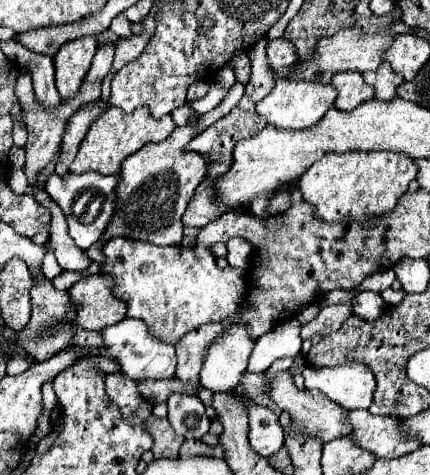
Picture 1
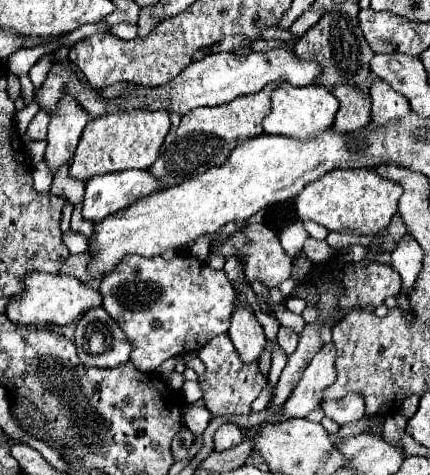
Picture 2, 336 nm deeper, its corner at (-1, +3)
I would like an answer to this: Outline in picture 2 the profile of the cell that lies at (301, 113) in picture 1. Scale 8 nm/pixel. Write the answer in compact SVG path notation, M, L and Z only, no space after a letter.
M282 83L272 93L272 111L262 119L262 127L266 135L286 135L300 141L308 141L318 137L328 127L332 127L336 111L338 111L338 99L332 95L332 91L320 85L292 87L290 83Z

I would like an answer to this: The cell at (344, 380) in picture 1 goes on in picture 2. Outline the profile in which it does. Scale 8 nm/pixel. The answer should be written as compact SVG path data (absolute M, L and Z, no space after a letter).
M348 393L338 401L326 401L322 405L324 413L336 421L340 427L356 423L364 417L364 399L358 393Z

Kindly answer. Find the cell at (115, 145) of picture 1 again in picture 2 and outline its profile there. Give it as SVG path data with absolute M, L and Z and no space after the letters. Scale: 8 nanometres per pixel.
M166 109L158 111L126 111L116 115L104 115L92 119L80 137L74 161L70 165L70 177L88 181L94 175L106 175L124 169L150 169L158 159L164 137L170 129L170 117Z

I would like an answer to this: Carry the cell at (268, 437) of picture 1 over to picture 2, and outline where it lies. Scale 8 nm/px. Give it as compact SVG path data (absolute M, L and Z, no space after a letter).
M224 423L214 433L214 451L228 451L236 445L240 445L244 439L244 433L234 423Z

